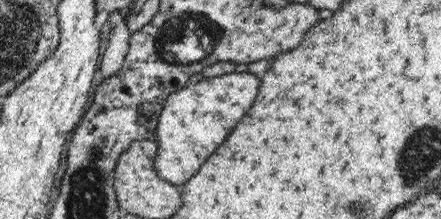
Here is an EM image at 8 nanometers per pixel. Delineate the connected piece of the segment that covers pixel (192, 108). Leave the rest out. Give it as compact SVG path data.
M234 71L205 78L190 88L170 94L157 119L158 154L153 159L153 168L158 175L173 185L190 180L206 162L208 154L212 154L212 150L224 142L224 138L234 130L236 122L240 122L240 118L248 112L252 98L256 98L256 82L260 82L260 78L249 71Z

